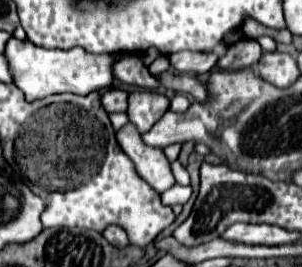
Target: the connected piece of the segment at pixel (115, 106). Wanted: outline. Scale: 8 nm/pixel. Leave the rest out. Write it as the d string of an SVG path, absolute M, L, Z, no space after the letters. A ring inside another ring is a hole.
M110 88L102 94L102 104L106 112L124 112L128 108L128 92L122 88Z

